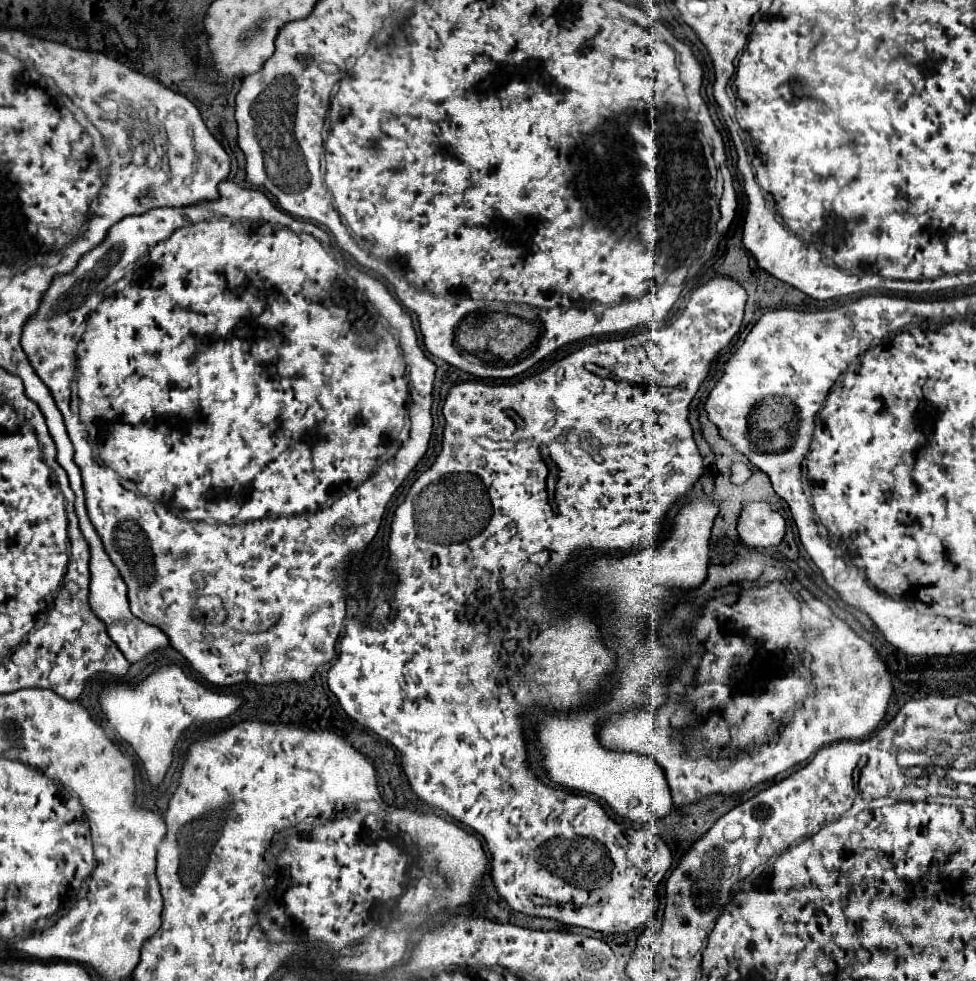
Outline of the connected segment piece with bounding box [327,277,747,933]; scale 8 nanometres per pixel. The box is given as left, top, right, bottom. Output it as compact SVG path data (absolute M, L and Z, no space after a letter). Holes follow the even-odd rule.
M715 277L709 283L701 285L691 295L687 309L671 327L637 333L637 335L617 339L617 341L599 341L595 345L585 345L577 353L567 355L565 359L553 363L549 369L545 369L529 379L523 379L521 383L487 385L474 380L455 385L449 391L445 405L443 405L443 417L445 417L443 449L441 449L439 457L435 459L433 467L429 471L421 473L421 477L411 485L405 501L397 507L393 523L391 523L389 567L399 575L398 589L393 602L396 617L393 619L393 623L387 622L382 627L365 625L362 621L367 615L365 612L362 612L360 617L347 621L347 631L341 641L339 659L329 669L327 683L329 683L329 689L335 693L335 697L339 699L343 711L349 717L353 717L355 721L359 721L361 725L365 725L367 729L371 729L373 733L377 733L379 737L385 737L401 753L403 771L411 783L411 789L425 803L445 811L459 823L475 829L479 835L485 837L485 843L493 855L493 859L491 859L493 883L495 883L499 895L519 913L533 915L533 917L547 917L547 919L555 919L569 927L583 927L583 929L591 929L591 931L599 931L599 933L627 933L627 931L633 931L639 927L647 927L659 907L657 889L659 889L663 877L667 875L667 871L671 869L671 859L673 859L665 841L661 837L653 835L647 827L633 829L633 837L625 837L625 833L623 833L625 827L611 821L597 801L583 797L583 795L569 793L569 791L557 791L557 789L547 787L545 783L535 779L535 775L529 771L527 763L523 761L525 759L523 725L517 717L521 713L525 713L529 709L529 705L533 705L535 701L547 701L547 703L553 701L553 703L557 703L557 707L559 705L571 707L571 705L579 705L581 701L589 699L589 693L597 691L605 673L613 669L613 653L599 641L597 625L587 615L579 615L567 623L547 621L545 623L547 627L541 629L541 623L527 621L529 616L527 616L526 609L518 610L518 613L515 613L513 601L519 599L519 579L523 579L523 567L527 567L529 557L537 551L543 551L543 549L555 551L563 559L567 559L577 549L631 551L655 545L658 540L659 521L665 517L667 509L671 507L671 503L675 503L675 499L679 499L687 491L691 491L691 487L695 485L695 481L699 479L699 475L703 471L703 459L697 451L697 445L693 441L693 429L687 421L689 401L695 397L703 379L709 375L709 367L711 367L713 359L731 343L735 333L739 331L739 327L743 323L745 301L747 301L747 293L739 283L725 279L725 277ZM509 411L513 411L523 421L523 427L517 425L515 417L511 417ZM579 425L583 427L585 435L579 433ZM571 439L587 441L589 455L575 455L575 459L571 459L571 455L561 455L561 471L557 475L557 485L555 485L557 515L553 515L551 507L545 507L547 505L547 501L545 501L547 499L547 491L545 491L547 465L541 461L539 441L549 445L549 443L571 443ZM457 473L473 473L479 479L445 479L449 475L457 475ZM475 623L499 623L499 627L475 627ZM508 655L513 655L515 659L509 661ZM547 901L551 901L553 905L559 905L559 907L547 907Z

